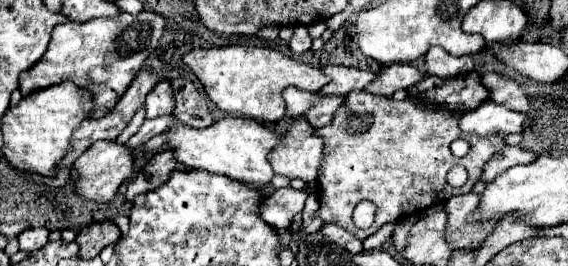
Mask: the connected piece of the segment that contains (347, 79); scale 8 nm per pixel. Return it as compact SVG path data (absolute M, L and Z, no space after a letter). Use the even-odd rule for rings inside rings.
M325 66L325 74L331 76L331 82L319 90L319 94L335 94L335 96L345 96L353 90L363 90L367 84L375 80L373 72L363 72L357 68L347 68L347 66Z

